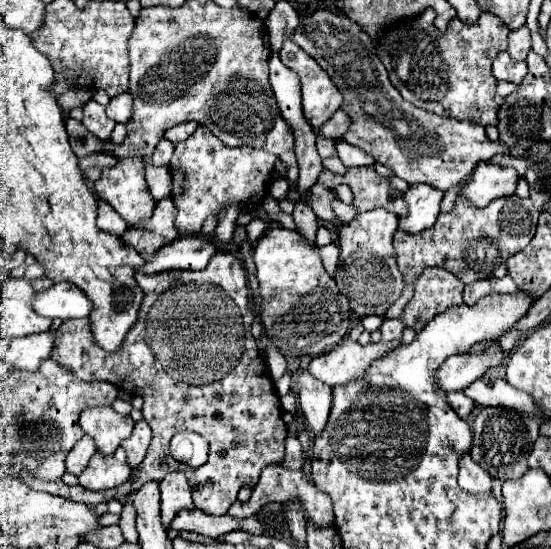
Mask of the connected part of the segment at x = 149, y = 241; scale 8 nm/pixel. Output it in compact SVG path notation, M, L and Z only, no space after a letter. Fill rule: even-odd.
M162 198L156 202L154 214L140 226L128 226L122 234L124 244L138 250L138 254L148 262L154 254L180 236L176 228L176 204L172 198Z

